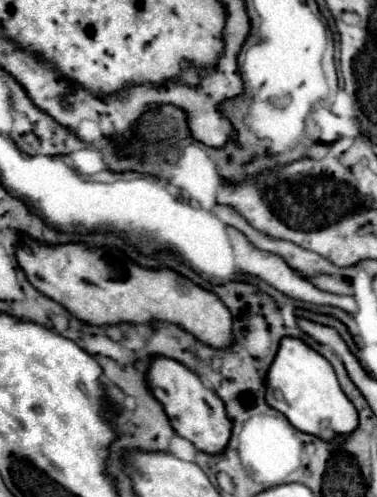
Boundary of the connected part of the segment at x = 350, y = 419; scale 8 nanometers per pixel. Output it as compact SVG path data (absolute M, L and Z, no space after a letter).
M293 337L283 339L267 373L267 403L281 411L295 429L323 441L333 441L337 435L351 435L359 425L357 409L341 391L331 363Z

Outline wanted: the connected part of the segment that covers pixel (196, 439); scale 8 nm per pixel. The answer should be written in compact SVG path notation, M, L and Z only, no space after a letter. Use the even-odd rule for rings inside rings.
M155 357L147 379L149 379L149 387L151 387L153 395L165 407L165 413L179 437L191 441L193 445L197 445L199 451L209 453L209 455L217 455L217 453L225 451L229 437L231 437L233 423L229 421L229 417L225 413L223 401L213 391L205 389L201 379L193 371L189 371L175 359Z

